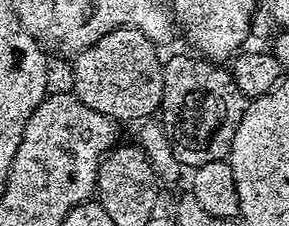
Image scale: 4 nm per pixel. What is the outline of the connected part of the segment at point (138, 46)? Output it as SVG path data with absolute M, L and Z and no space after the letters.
M129 26L107 32L103 40L76 55L72 89L77 99L121 124L152 119L161 108L165 75L163 58L157 55L157 50L158 43Z

